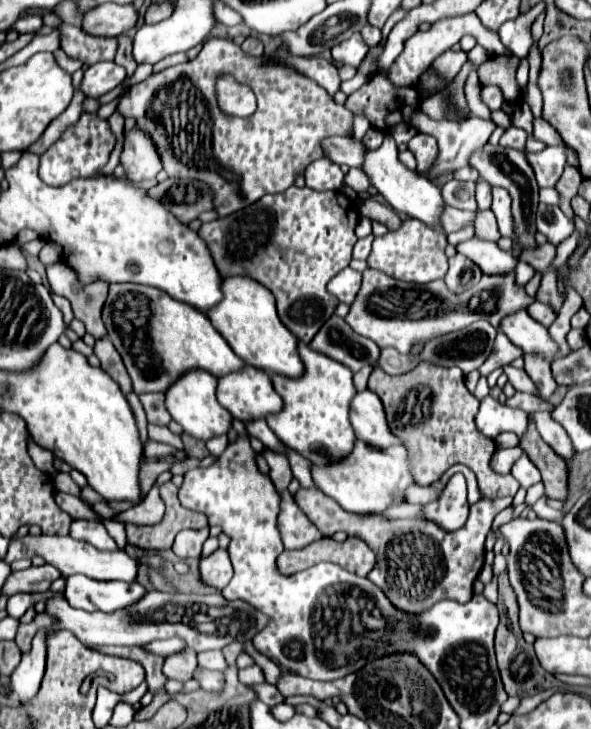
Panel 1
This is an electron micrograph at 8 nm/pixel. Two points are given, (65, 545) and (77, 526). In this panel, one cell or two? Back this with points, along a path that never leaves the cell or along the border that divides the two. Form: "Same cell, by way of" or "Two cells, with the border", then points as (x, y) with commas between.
Two cells, with the border (69, 535), (76, 540), (88, 542), (88, 544), (92, 544), (94, 548), (101, 551), (119, 550)

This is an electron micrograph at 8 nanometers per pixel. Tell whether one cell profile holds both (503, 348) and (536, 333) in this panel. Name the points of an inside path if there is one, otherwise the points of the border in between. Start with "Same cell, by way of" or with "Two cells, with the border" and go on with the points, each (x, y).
Two cells, with the border (499, 331), (502, 331), (510, 339), (510, 342), (512, 342), (512, 344), (519, 346), (521, 348), (521, 351), (524, 351), (526, 354)

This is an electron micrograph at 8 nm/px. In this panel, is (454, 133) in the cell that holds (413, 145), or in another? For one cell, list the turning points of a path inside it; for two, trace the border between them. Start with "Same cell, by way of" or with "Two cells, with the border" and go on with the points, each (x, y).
Two cells, with the border (419, 132), (435, 136), (439, 146), (437, 162), (433, 165), (433, 169), (430, 170), (428, 176)

